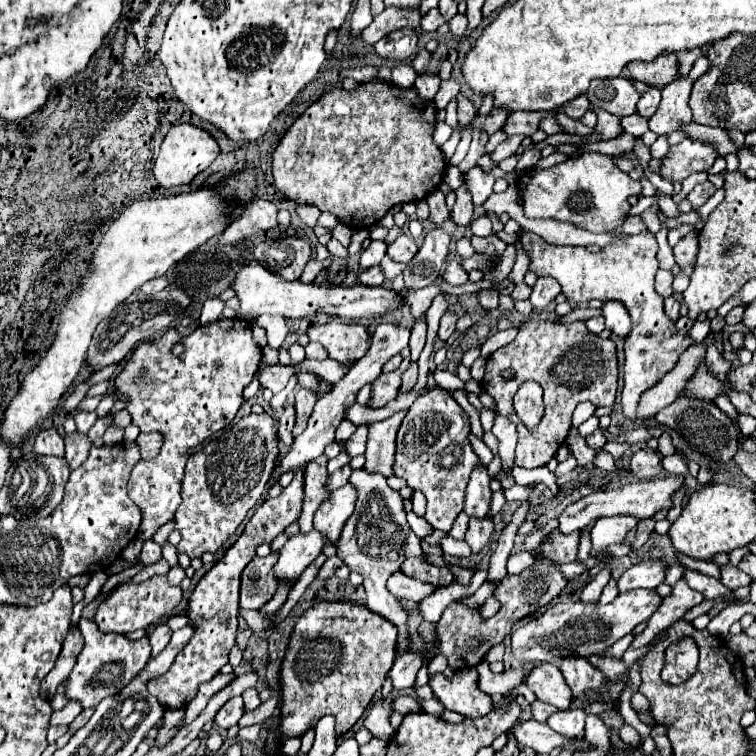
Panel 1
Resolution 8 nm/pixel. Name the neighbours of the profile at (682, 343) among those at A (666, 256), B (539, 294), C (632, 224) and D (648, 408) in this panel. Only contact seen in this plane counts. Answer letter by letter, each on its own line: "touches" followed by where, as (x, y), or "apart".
A: touches (657, 251)
B: touches (555, 279)
C: touches (638, 233)
D: touches (660, 379)

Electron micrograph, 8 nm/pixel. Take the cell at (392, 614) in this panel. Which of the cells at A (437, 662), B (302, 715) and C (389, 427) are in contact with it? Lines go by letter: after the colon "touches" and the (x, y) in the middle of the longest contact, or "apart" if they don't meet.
A: apart
B: touches (389, 621)
C: touches (374, 471)

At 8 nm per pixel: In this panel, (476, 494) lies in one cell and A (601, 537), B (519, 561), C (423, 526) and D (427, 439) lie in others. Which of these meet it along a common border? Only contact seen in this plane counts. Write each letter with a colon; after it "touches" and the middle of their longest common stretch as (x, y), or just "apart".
A: apart
B: apart
C: apart
D: touches (467, 484)

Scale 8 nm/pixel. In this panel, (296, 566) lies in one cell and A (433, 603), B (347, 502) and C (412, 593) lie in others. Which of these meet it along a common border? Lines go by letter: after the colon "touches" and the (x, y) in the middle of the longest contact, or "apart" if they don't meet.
A: apart
B: touches (321, 533)
C: apart

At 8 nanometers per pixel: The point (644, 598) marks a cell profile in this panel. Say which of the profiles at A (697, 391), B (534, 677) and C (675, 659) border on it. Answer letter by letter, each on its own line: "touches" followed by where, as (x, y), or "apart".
A: apart
B: touches (544, 662)
C: apart

